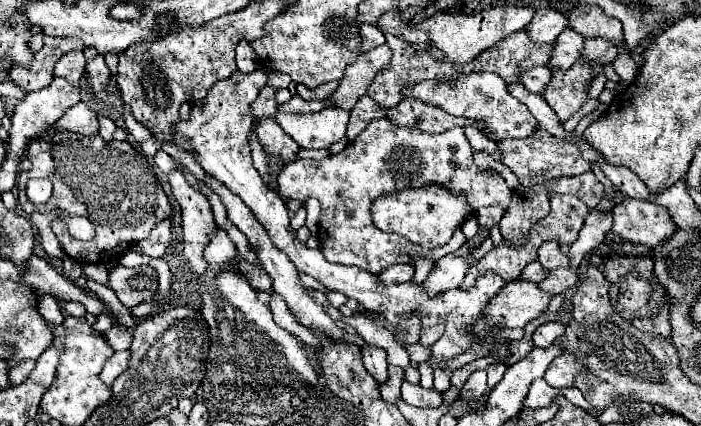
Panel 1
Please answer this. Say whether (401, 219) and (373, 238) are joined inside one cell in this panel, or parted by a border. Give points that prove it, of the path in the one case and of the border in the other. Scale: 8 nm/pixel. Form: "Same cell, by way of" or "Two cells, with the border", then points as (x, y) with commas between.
Two cells, with the border (429, 248), (413, 241), (408, 241), (402, 235), (380, 231), (374, 225), (371, 216), (371, 204), (379, 196), (389, 195), (408, 187), (422, 186)

